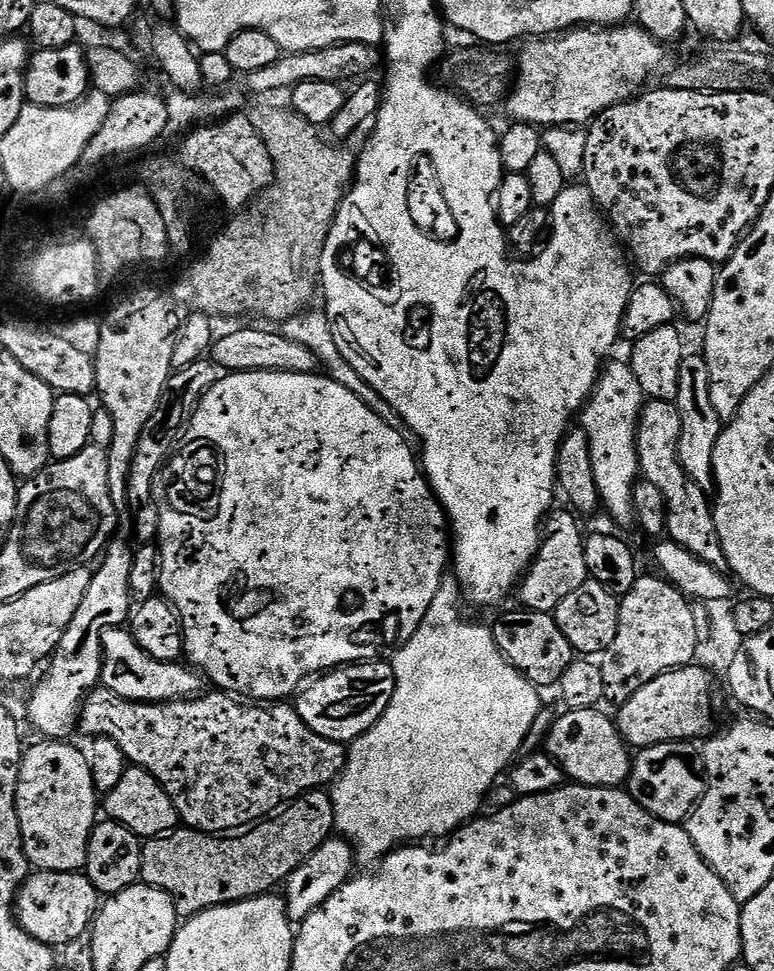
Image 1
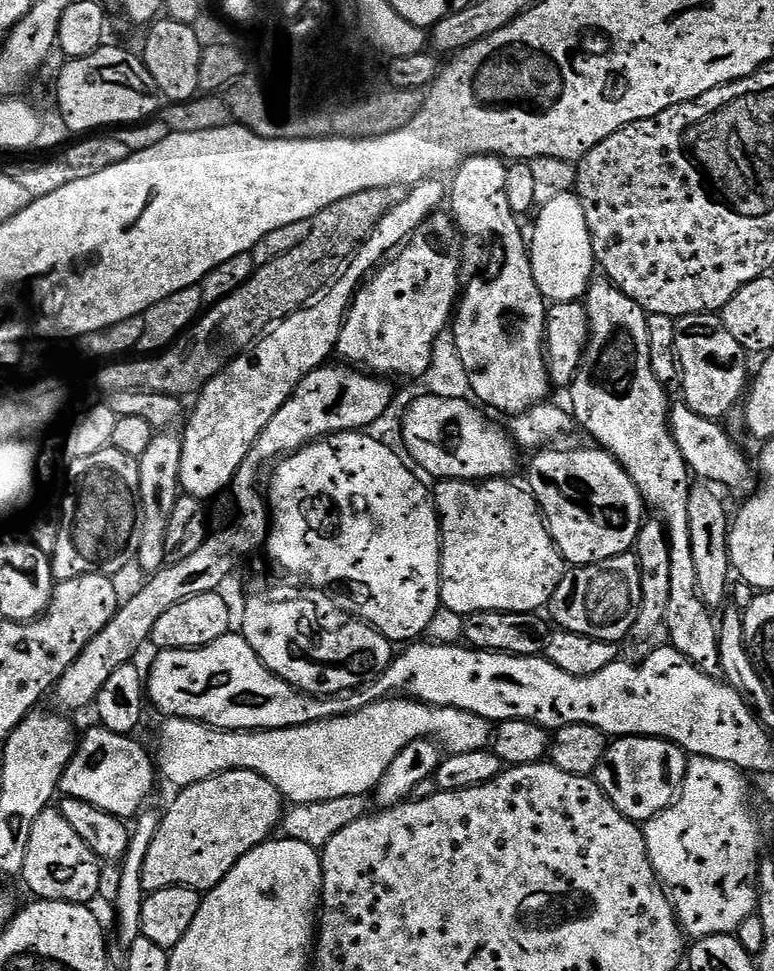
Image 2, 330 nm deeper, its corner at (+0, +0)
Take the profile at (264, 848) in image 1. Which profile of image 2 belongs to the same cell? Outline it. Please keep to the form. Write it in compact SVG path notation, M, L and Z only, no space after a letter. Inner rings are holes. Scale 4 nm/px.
M254 770L220 772L217 776L179 789L175 795L172 805L163 809L158 834L154 834L154 842L150 842L150 850L146 850L146 862L142 862L145 893L163 888L192 888L195 892L207 894L222 882L222 878L226 878L226 874L230 874L230 870L234 870L243 856L268 841L275 833L272 831L281 827L286 813L286 801L280 791L266 782L262 774L254 774Z

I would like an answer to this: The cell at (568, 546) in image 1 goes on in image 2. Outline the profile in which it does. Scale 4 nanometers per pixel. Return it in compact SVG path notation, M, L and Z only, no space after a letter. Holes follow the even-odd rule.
M497 478L483 482L470 480L441 480L434 488L434 503L436 513L440 515L440 602L447 611L456 612L460 616L469 616L472 612L530 612L541 611L540 607L547 605L552 599L554 590L562 582L566 571L566 561L556 549L552 535L548 533L548 521L540 510L540 505L532 497L527 487L511 484L508 478Z

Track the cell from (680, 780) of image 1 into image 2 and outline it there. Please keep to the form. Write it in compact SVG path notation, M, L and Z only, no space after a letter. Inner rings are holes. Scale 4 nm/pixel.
M621 736L609 743L602 762L598 762L594 773L596 785L608 795L610 802L628 820L647 822L650 818L659 816L674 803L680 794L680 787L684 785L689 757L684 749L668 740L661 740L659 736Z

